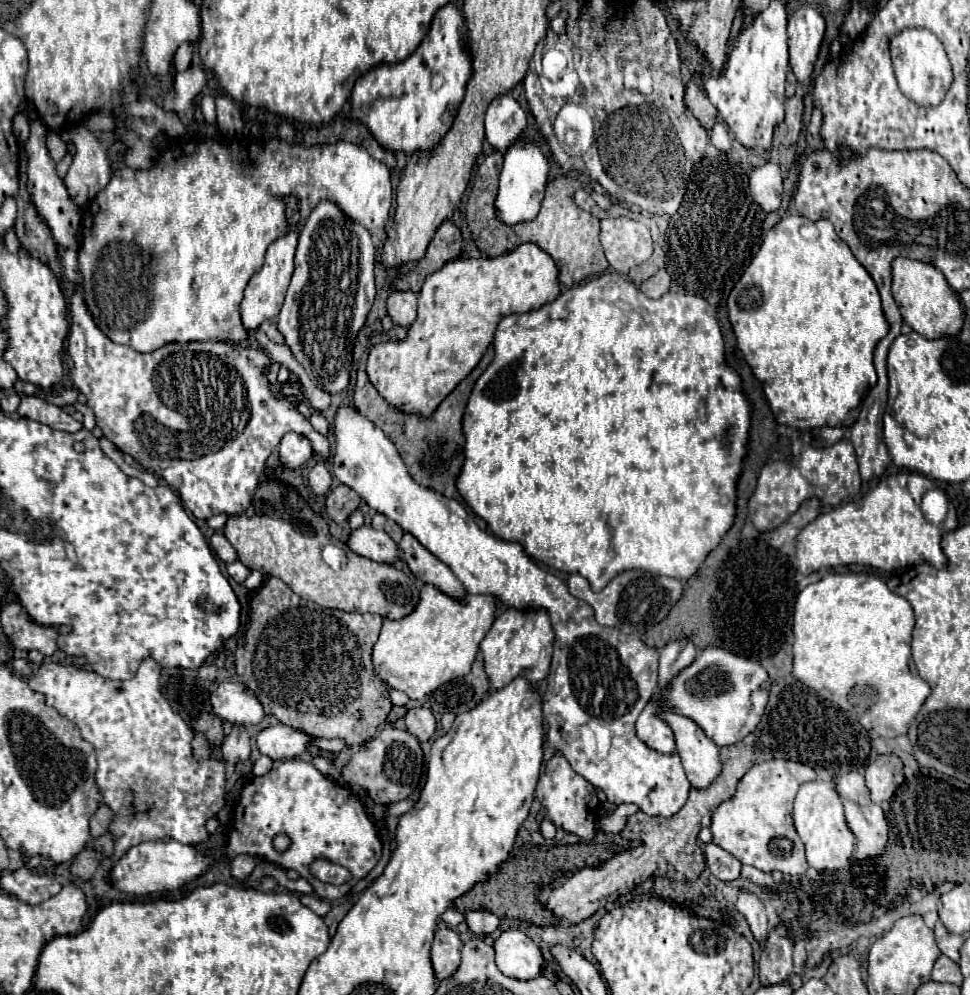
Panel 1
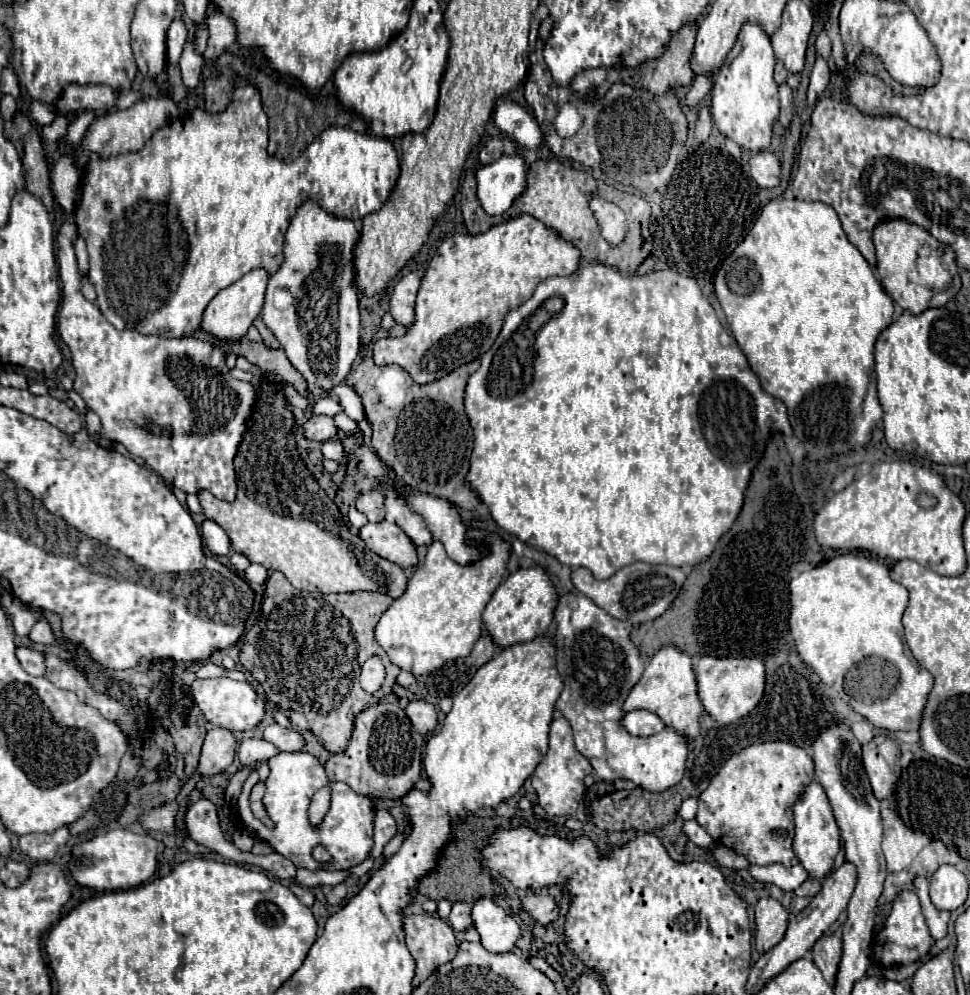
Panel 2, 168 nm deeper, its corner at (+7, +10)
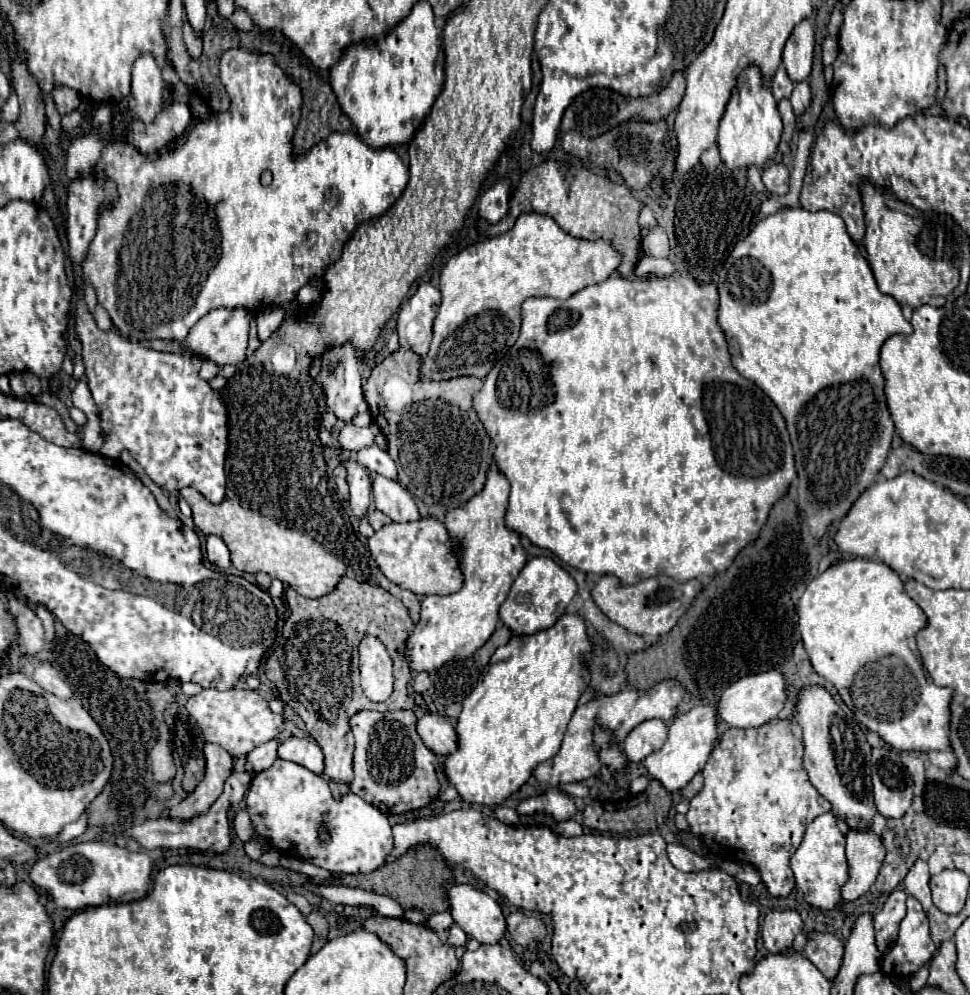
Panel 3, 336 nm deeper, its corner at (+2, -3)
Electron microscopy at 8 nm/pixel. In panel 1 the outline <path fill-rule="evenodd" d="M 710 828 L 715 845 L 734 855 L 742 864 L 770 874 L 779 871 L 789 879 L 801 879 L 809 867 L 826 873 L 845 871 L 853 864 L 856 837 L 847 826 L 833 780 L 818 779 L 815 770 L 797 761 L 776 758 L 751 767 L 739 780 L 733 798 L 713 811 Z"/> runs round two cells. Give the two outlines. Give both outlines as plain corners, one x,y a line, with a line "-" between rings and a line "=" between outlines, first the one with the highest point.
776,758
755,764
739,780
733,798
725,800
717,806
716,811
713,811
710,825
711,832
714,834
713,842
734,855
744,865
756,867
770,874
773,871
779,871
789,879
801,879
805,876
809,865
806,860
805,846
795,829
792,811
801,785
816,779
818,776
815,770
797,761
=
816,779
801,785
794,800
792,816
795,829
805,846
809,867
826,873
845,871
852,866
856,837
847,826
843,804
833,780

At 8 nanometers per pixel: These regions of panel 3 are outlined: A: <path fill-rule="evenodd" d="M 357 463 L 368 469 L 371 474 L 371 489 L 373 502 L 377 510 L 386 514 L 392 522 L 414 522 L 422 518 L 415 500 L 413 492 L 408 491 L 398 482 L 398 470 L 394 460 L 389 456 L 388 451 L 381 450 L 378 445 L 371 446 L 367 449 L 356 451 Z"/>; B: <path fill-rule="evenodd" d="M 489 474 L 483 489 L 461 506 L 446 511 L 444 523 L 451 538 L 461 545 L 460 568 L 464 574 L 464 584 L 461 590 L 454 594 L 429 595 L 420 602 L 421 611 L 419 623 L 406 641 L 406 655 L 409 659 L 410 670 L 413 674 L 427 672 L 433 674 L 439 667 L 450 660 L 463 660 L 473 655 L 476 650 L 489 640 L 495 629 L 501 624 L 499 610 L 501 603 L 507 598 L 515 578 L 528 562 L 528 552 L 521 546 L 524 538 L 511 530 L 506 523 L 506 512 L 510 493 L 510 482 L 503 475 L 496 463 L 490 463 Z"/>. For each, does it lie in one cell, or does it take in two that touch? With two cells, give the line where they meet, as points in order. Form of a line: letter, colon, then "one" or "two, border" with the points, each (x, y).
A: two, border (371, 475), (378, 473), (391, 479), (397, 479)
B: one

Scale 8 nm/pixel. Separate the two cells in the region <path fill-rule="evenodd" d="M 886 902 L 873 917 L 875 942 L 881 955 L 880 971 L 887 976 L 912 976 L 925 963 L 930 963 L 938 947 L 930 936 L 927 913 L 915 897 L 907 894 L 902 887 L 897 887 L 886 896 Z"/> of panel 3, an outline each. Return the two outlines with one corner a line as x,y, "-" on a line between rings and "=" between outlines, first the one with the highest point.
897,887
886,897
886,902
882,904
873,917
875,942
881,956
887,953
895,943
899,932
899,923
906,914
908,894
902,887
=
908,895
906,898
906,914
899,923
898,936
895,943
887,953
881,956
880,971
887,976
912,976
919,971
925,963
930,963
931,957
936,954
938,947
930,936
930,926
927,913
915,897

